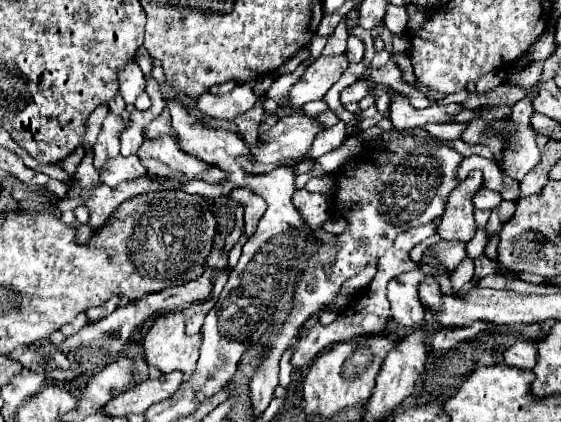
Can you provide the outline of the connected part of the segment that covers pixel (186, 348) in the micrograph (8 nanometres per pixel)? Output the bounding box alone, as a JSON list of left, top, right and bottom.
[144,301,212,381]

